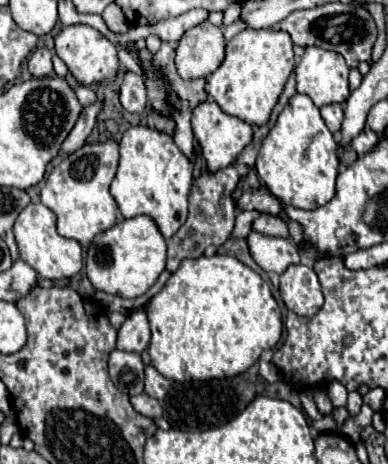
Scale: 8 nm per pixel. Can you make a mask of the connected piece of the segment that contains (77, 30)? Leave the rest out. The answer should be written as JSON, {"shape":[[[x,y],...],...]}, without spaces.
{"shape":[[[74,24],[74,26],[62,28],[54,38],[54,52],[66,62],[72,76],[84,86],[98,84],[106,78],[114,78],[118,72],[116,46],[110,40],[106,40],[98,30],[86,24]]]}

